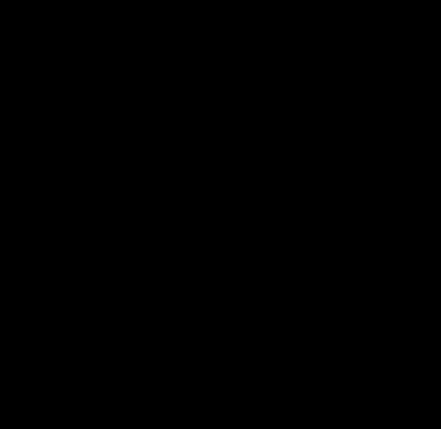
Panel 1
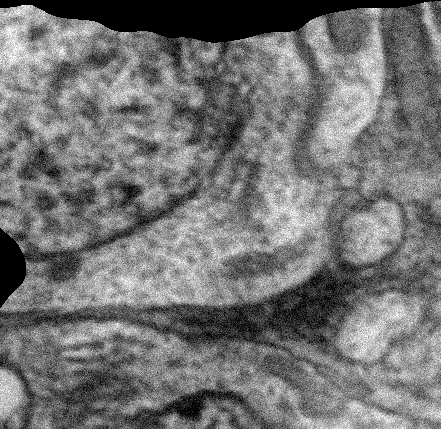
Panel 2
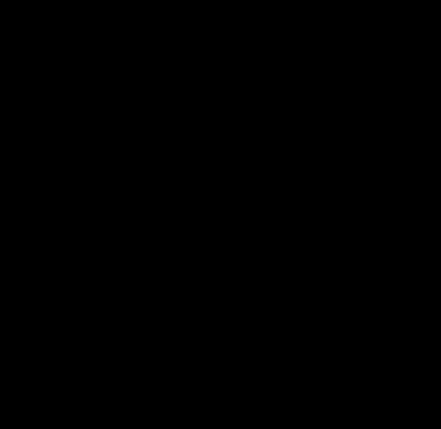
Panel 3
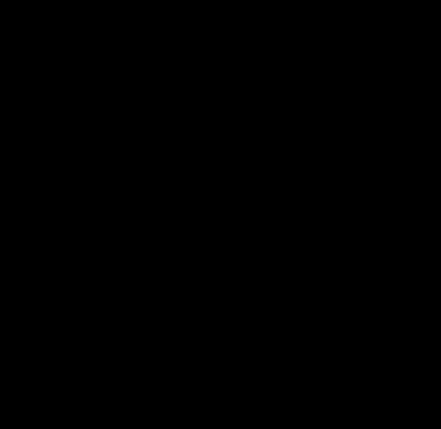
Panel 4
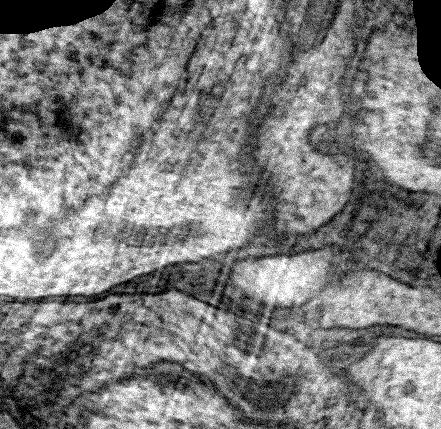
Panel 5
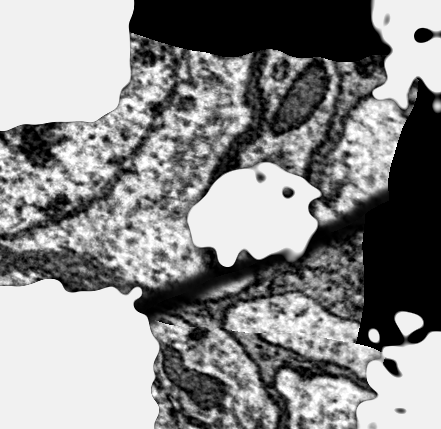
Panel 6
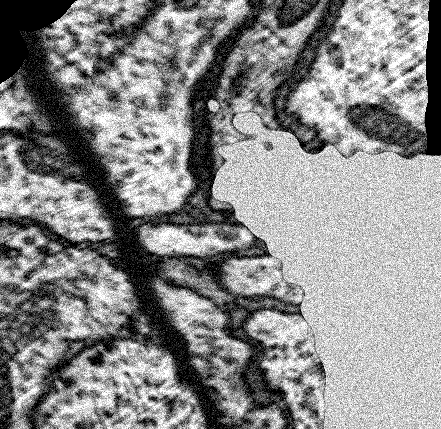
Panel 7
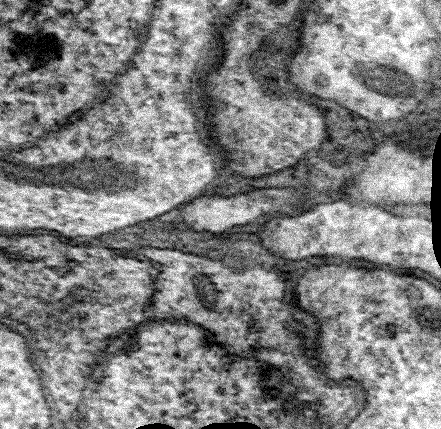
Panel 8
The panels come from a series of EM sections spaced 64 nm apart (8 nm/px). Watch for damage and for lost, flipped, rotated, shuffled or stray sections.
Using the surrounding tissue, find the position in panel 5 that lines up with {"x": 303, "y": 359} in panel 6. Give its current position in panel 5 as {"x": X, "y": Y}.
{"x": 352, "y": 331}

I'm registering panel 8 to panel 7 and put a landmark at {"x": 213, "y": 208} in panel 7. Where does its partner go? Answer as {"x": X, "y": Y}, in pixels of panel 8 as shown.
{"x": 251, "y": 175}

